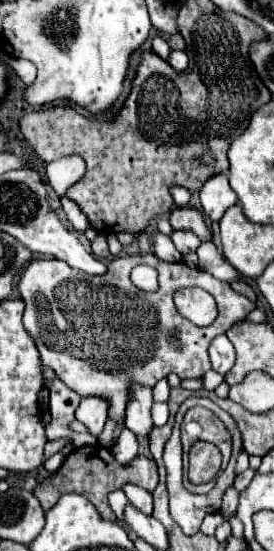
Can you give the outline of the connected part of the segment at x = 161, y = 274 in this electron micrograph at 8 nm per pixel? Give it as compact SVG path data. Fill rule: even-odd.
M152 252L114 258L104 276L84 274L56 258L32 260L20 276L18 290L26 304L24 326L38 346L42 364L52 368L58 378L80 396L98 396L108 402L108 418L116 422L114 438L108 448L116 444L124 428L120 422L124 422L126 416L128 388L132 384L152 388L160 378L172 372L178 374L180 380L200 378L210 370L210 342L236 322L246 320L256 308L246 296L234 292L228 282L216 280L200 268L194 270L186 262L164 262ZM136 264L150 264L158 270L156 292L142 292L132 284L130 272ZM186 286L202 286L214 296L218 318L210 326L198 328L178 314L172 294ZM172 336L178 344L172 344Z

